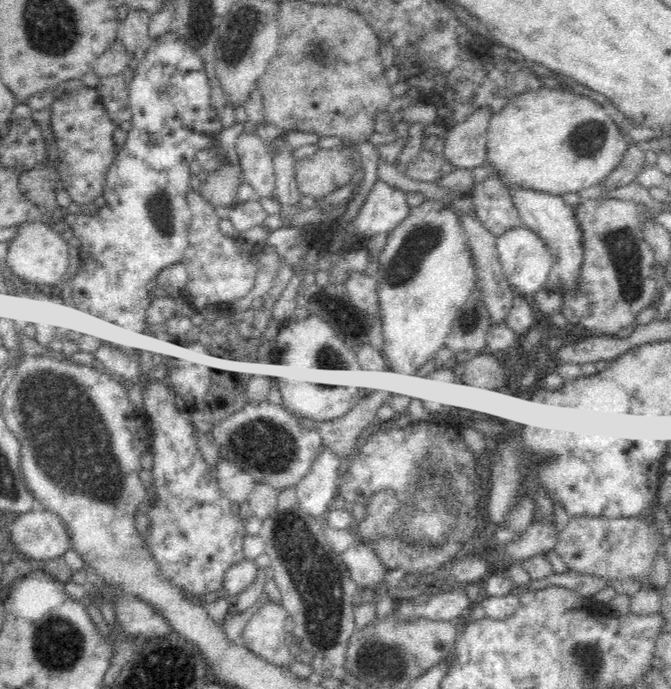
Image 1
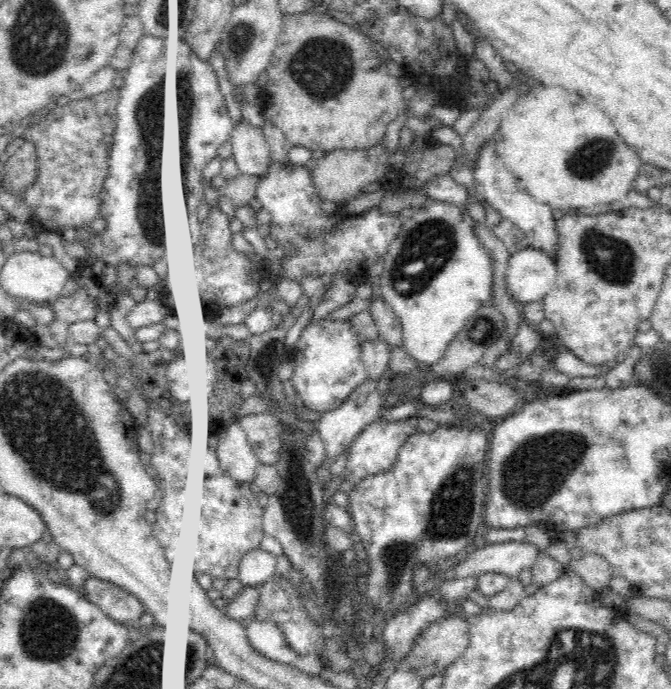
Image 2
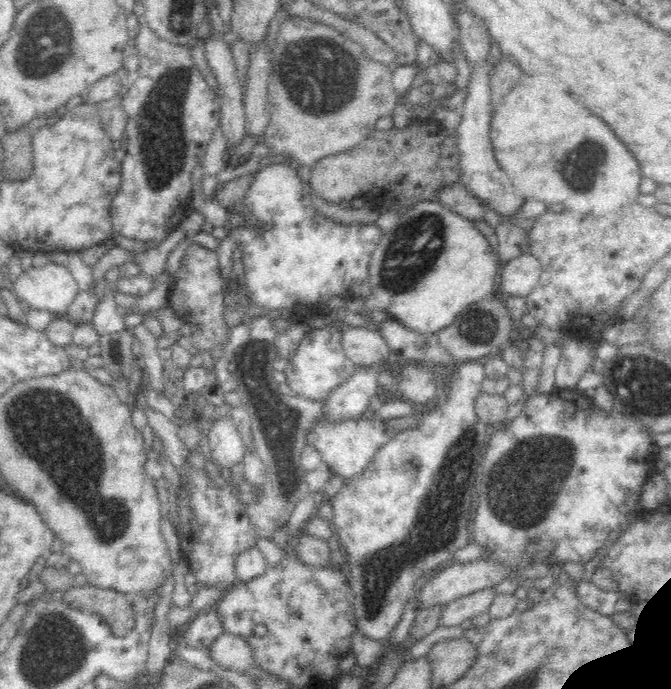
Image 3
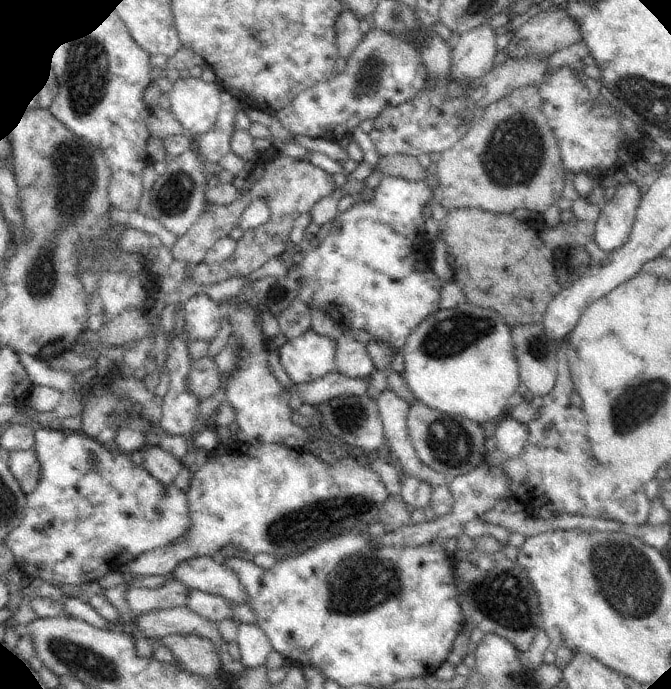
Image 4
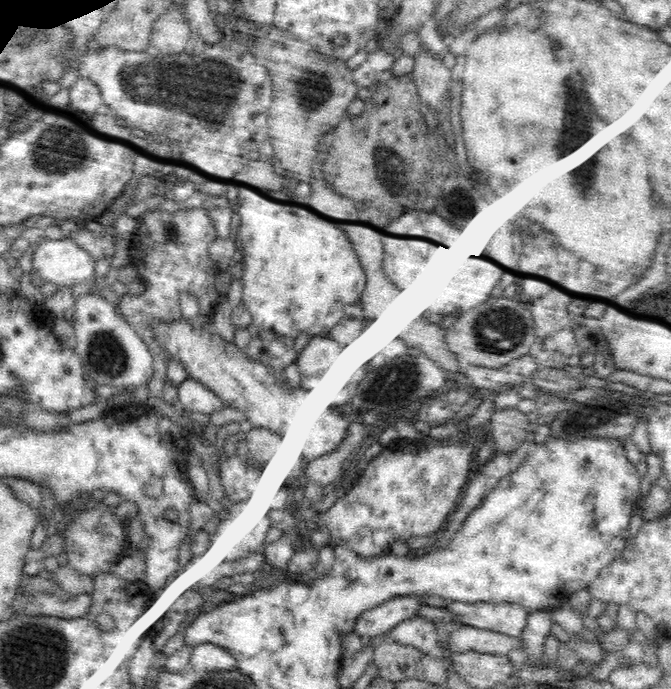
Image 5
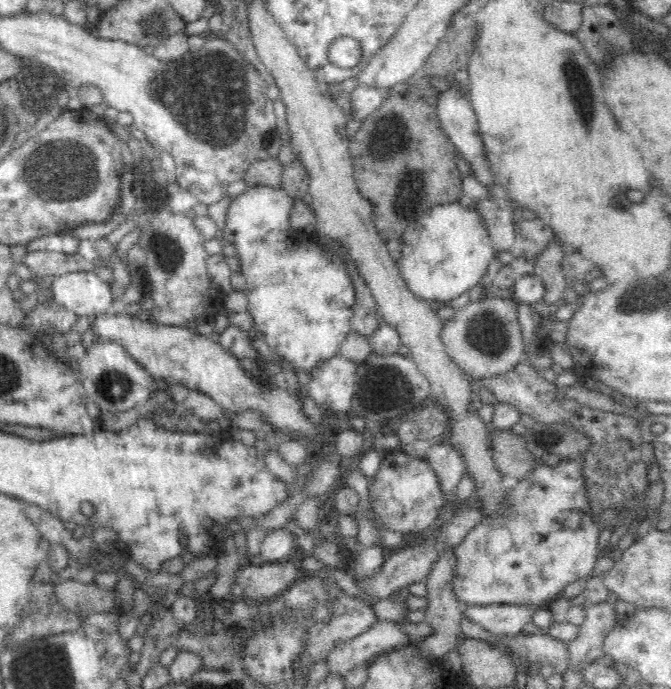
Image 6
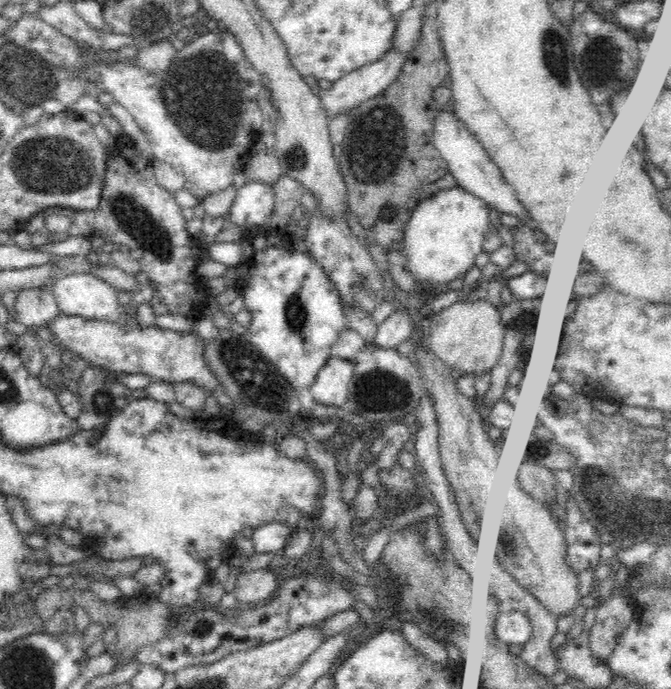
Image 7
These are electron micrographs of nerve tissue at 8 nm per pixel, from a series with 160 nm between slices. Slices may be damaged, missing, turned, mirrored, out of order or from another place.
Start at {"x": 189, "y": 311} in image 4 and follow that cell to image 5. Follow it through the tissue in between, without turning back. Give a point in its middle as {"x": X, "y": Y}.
{"x": 194, "y": 397}

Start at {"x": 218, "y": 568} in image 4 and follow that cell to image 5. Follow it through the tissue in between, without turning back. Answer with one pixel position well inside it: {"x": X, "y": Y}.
{"x": 382, "y": 619}

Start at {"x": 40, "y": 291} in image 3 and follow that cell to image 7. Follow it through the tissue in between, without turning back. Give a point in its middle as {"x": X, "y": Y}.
{"x": 81, "y": 295}

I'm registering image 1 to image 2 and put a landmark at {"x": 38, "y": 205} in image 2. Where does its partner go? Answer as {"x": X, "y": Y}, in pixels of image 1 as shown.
{"x": 50, "y": 193}

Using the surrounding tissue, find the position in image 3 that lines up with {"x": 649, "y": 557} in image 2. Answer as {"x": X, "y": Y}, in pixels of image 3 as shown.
{"x": 640, "y": 553}

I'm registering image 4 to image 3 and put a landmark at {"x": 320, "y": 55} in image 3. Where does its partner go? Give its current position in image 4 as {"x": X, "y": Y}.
{"x": 536, "y": 133}

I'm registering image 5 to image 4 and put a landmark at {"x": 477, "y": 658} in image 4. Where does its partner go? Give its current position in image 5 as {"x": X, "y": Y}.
{"x": 666, "y": 449}

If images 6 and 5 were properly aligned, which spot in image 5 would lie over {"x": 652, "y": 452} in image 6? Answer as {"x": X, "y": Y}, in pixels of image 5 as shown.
{"x": 657, "y": 445}

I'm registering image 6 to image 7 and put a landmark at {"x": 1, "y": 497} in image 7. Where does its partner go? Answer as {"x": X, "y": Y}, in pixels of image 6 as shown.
{"x": 15, "y": 501}

